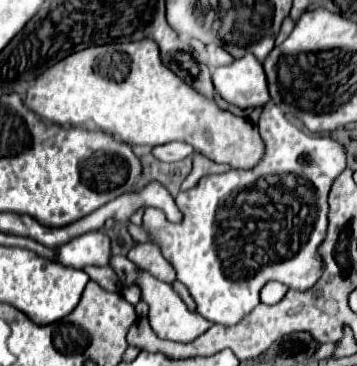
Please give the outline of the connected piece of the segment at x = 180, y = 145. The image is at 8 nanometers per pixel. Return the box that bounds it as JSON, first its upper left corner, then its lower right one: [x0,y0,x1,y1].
[153,142,193,162]

